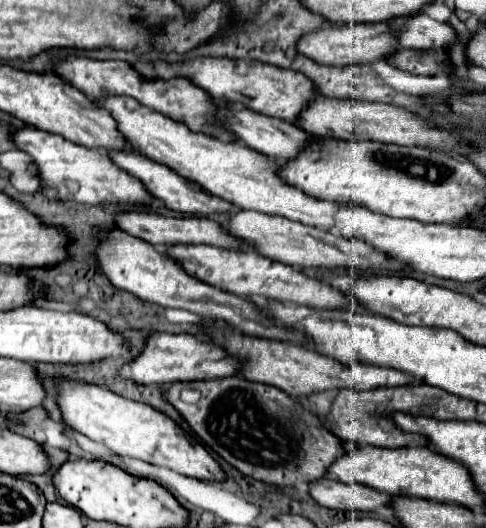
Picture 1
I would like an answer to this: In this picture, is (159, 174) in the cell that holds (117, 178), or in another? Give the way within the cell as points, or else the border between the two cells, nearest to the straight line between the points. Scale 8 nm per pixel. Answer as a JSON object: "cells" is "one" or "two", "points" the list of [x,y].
{"cells":"two","points":[[109,153],[114,164],[126,170],[129,175],[139,178],[148,189],[148,192],[152,193],[154,199]]}

